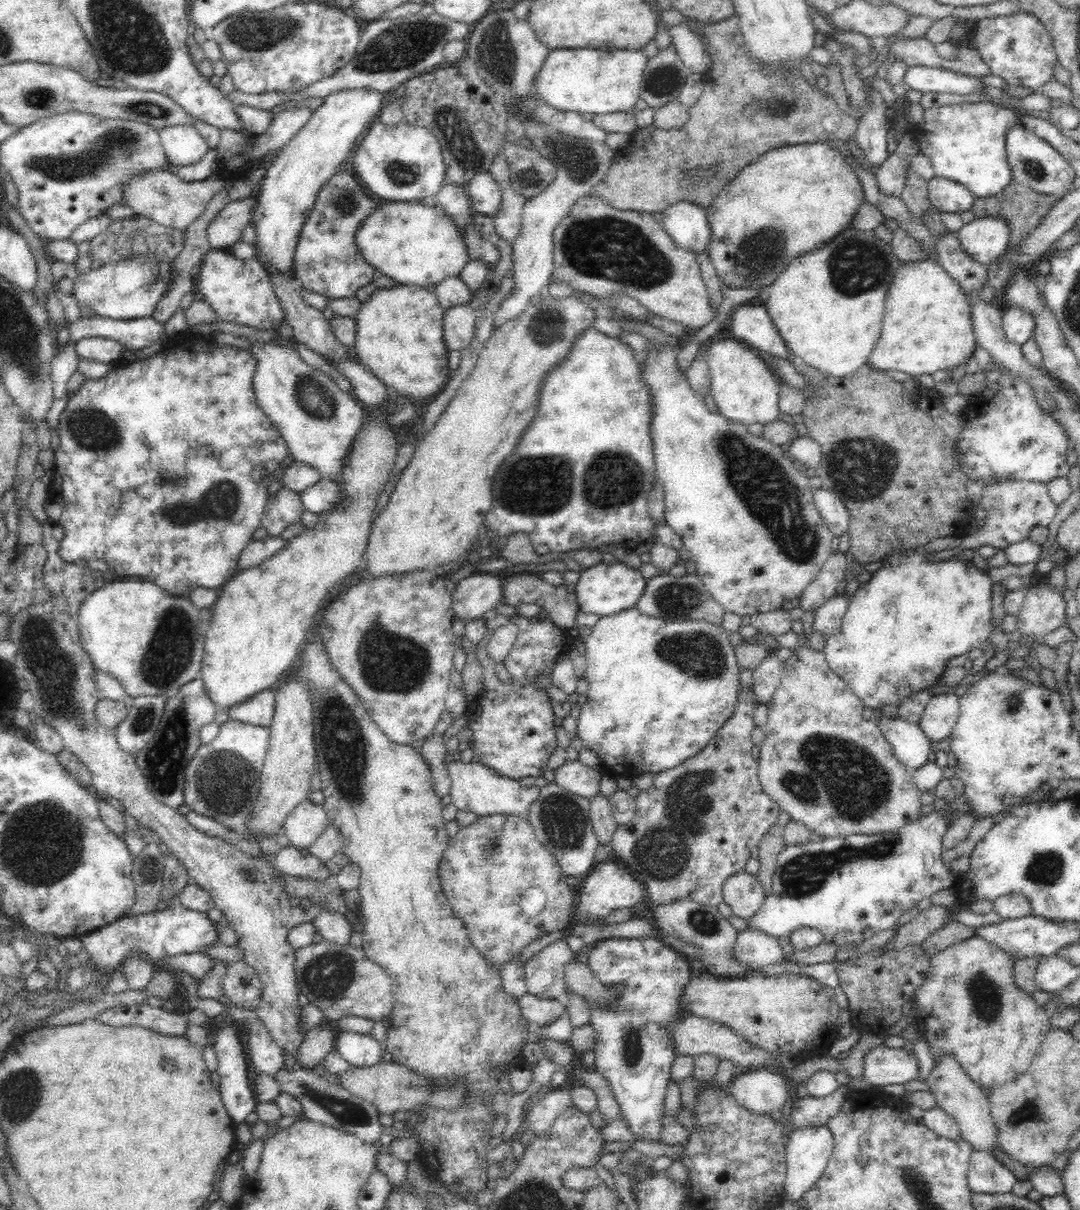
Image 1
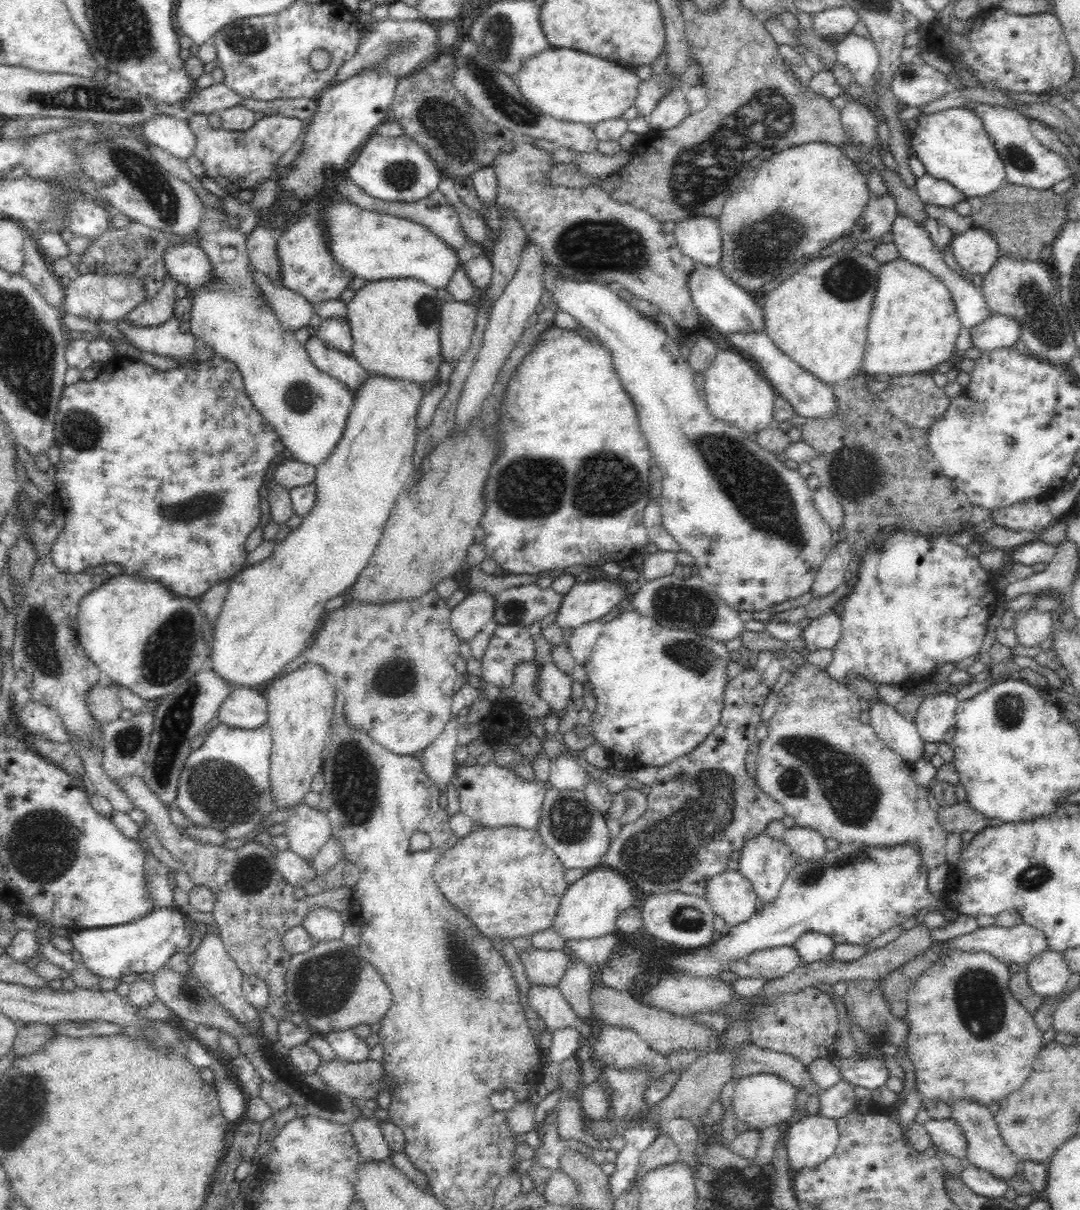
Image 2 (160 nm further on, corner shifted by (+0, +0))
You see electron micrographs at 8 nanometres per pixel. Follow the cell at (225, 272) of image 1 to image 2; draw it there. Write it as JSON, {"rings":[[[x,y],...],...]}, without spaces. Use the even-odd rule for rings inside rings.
{"rings":[[[194,243],[168,244],[162,256],[164,276],[185,284],[188,290],[202,288],[212,280],[212,265]]]}

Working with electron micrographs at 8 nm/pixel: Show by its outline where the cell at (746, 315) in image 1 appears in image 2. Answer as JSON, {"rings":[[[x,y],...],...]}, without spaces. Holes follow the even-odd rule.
{"rings":[[[697,264],[688,272],[688,292],[699,316],[708,320],[712,330],[722,334],[730,332],[760,332],[765,330],[763,309],[756,304],[752,293],[728,278],[719,265],[706,266]]]}

